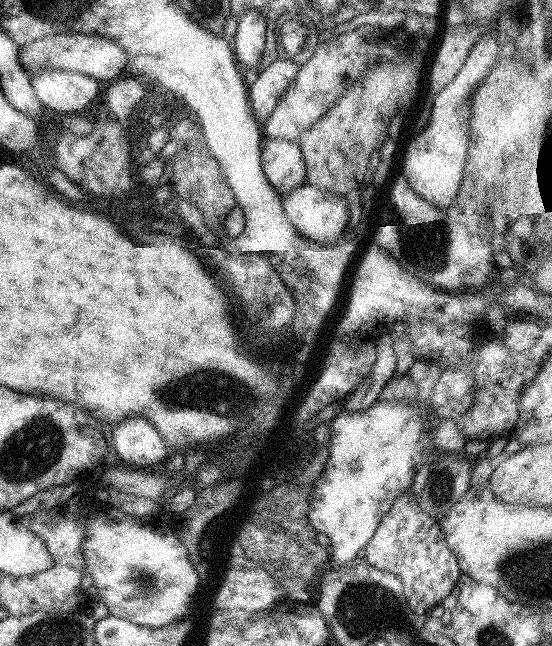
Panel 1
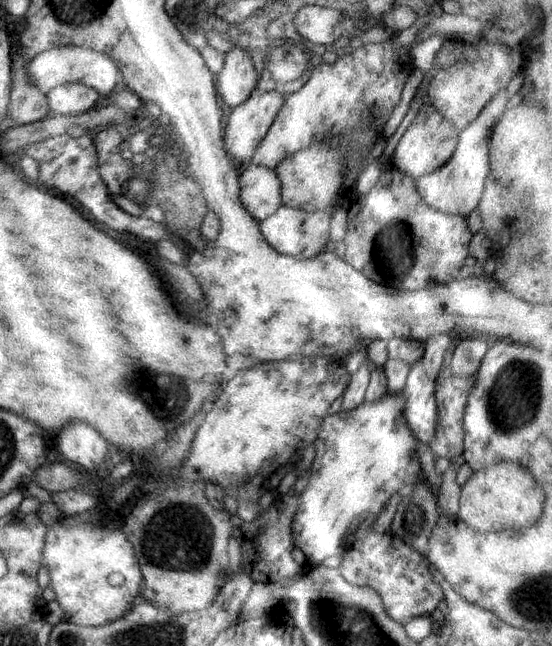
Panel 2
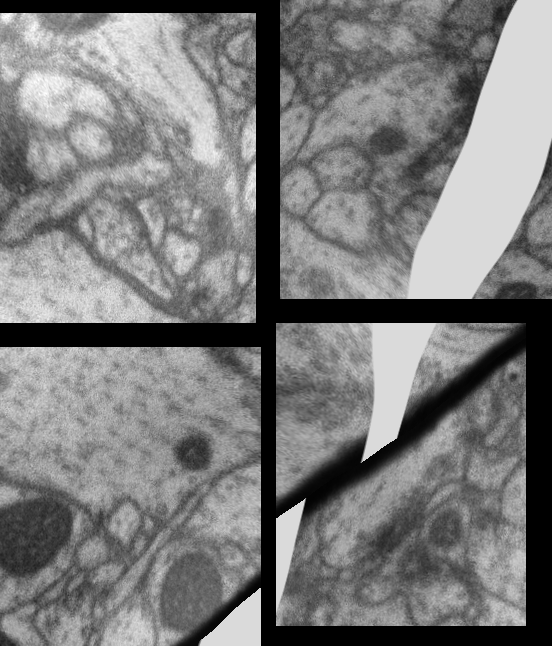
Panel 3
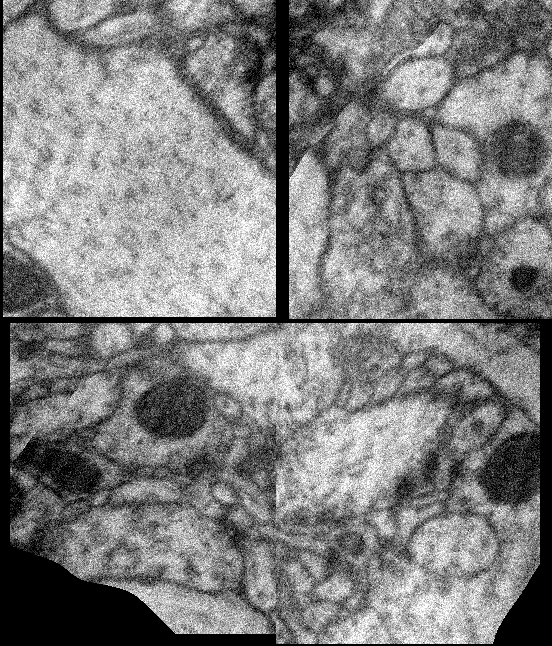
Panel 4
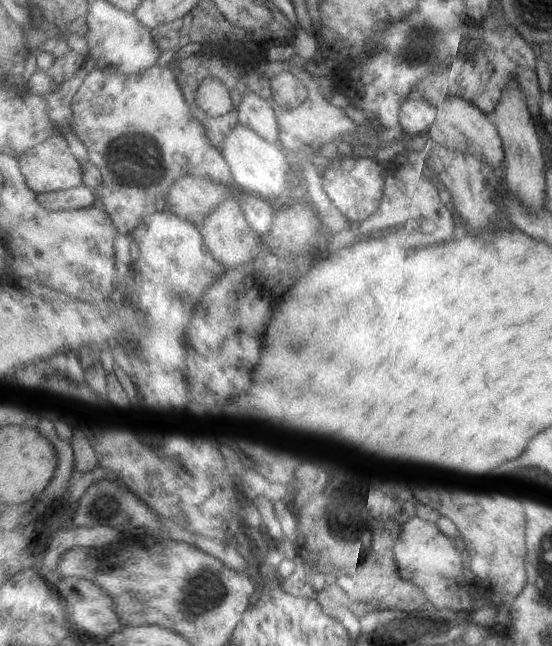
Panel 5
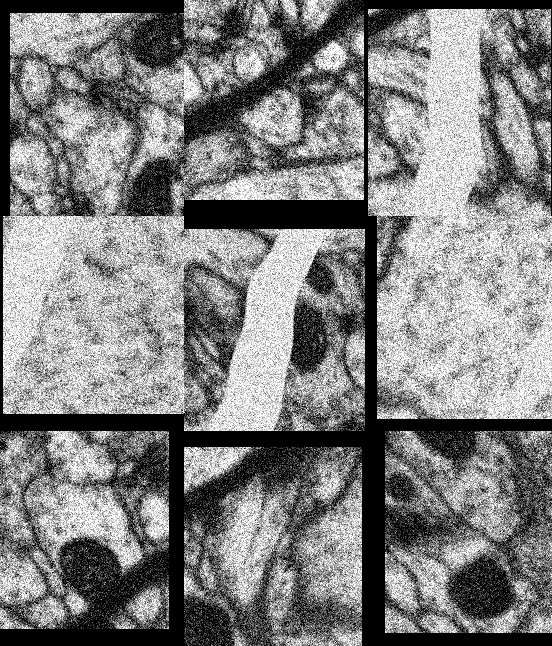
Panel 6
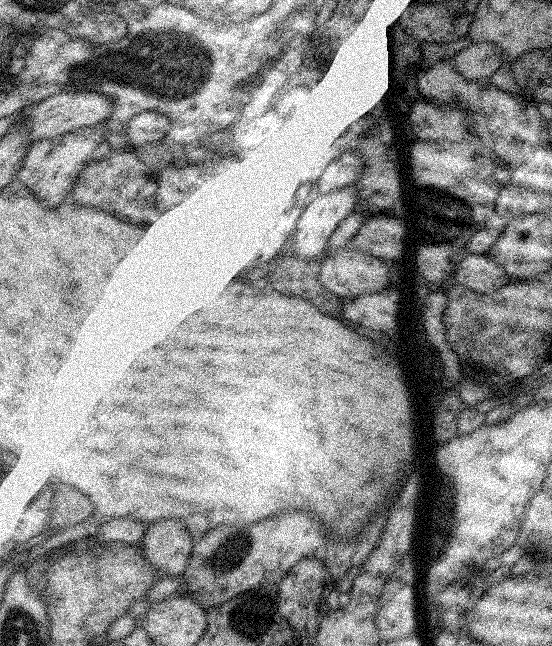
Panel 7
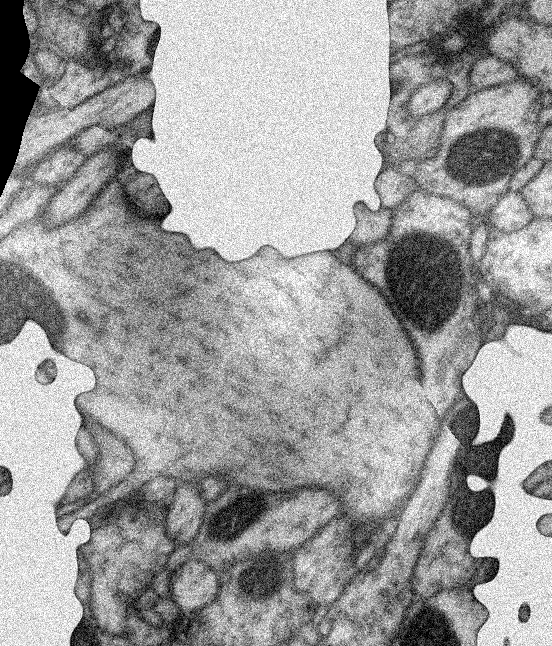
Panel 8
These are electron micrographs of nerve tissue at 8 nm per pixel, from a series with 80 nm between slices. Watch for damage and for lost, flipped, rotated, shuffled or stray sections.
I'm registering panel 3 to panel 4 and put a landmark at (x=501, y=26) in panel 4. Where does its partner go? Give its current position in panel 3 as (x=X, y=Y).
(x=327, y=53)

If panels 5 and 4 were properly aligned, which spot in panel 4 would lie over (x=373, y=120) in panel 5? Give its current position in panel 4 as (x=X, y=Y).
(x=304, y=24)

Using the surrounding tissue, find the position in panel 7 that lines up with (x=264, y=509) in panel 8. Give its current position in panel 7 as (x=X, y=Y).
(x=248, y=549)

